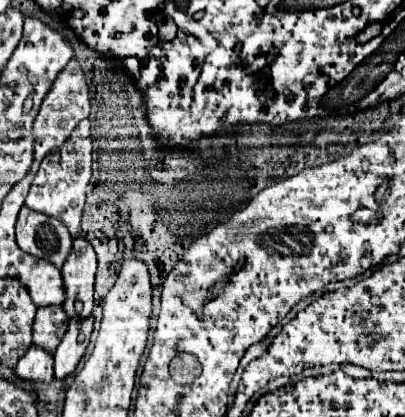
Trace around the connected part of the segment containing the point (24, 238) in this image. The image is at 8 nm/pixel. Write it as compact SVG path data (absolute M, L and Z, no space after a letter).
M26 205L16 221L16 241L22 251L44 257L56 263L56 267L64 265L72 249L72 235L60 219L32 211Z

